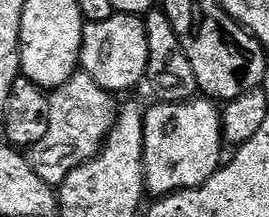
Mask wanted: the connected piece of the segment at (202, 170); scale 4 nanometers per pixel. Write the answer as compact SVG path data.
M197 97L188 103L154 102L153 108L145 111L145 189L150 196L164 197L173 195L176 191L195 189L203 185L222 166L221 147L221 113L218 104L208 97Z

